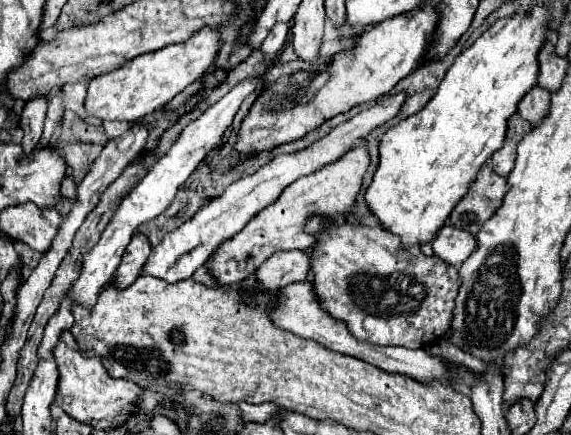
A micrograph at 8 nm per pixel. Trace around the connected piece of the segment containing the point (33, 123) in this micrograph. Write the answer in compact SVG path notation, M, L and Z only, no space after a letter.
M37 95L37 97L29 99L29 103L25 103L25 107L23 107L19 123L21 123L23 131L25 131L21 147L27 153L27 157L31 157L31 151L39 143L39 137L43 133L45 113L47 113L47 99L43 95Z

